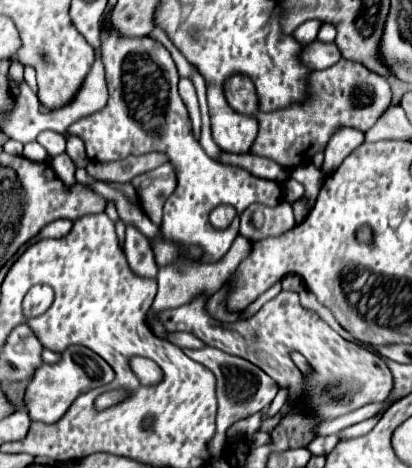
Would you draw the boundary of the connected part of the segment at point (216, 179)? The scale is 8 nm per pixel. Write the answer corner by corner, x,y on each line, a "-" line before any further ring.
107,29
101,33
99,51
103,57
107,77
109,92
107,105
99,113
91,113
91,117
75,121
67,133
77,135
85,143
87,157
91,161
105,163
151,151
165,153
169,161
175,165
179,187
171,193
171,197
165,203
163,221
159,225
161,235
151,239
155,261
159,267
171,265
185,253
183,247
189,245
199,245
203,249
203,255
199,259
185,255
187,261
197,263
219,261
229,251
233,239
239,233
239,217
235,217
227,229
215,229
209,223
209,213
217,205
233,205
237,213
241,213
255,201
267,207
275,207
283,199
281,187
275,181
253,177
249,171
241,167
223,165
201,153
201,145
193,139
191,133
187,107
183,105
179,93
175,93
177,83
161,83
180,79
177,67
163,45
159,45
149,36
121,37
118,33
111,33

